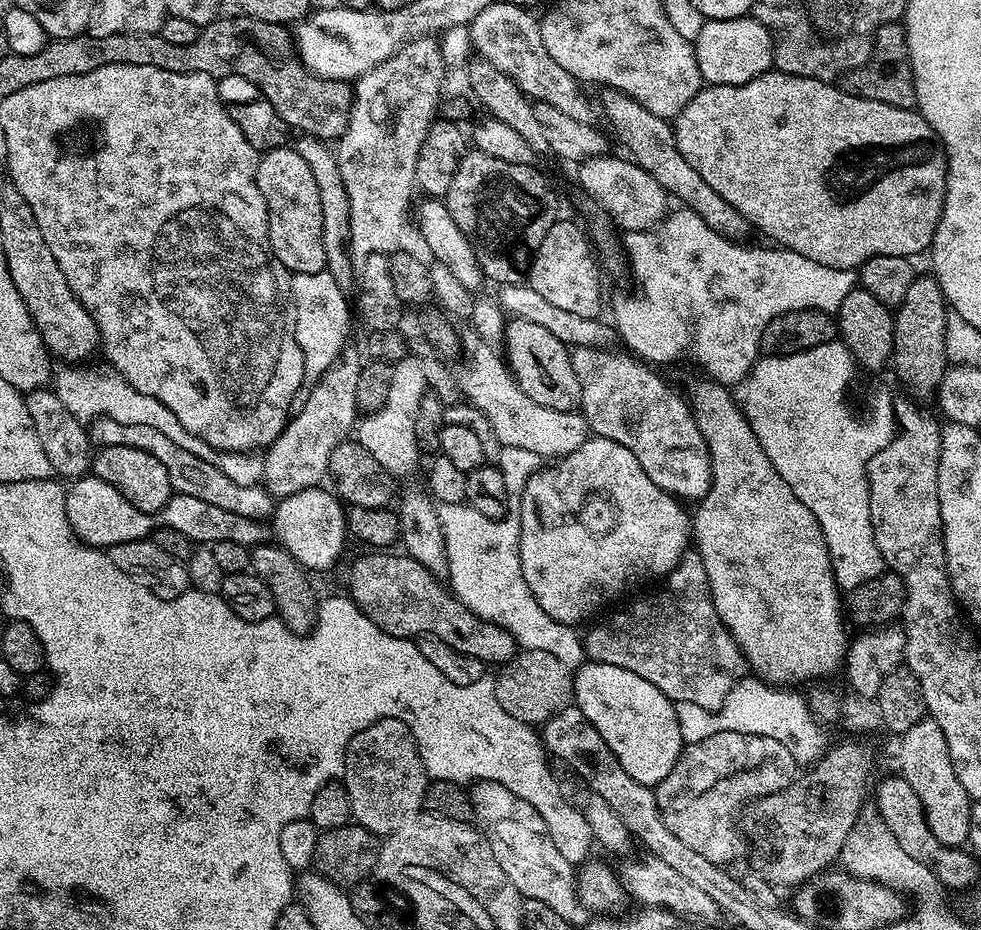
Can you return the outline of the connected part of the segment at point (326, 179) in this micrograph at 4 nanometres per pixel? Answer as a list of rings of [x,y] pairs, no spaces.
[[[301,135],[299,139],[300,141],[295,141],[294,147],[298,154],[302,154],[302,158],[306,158],[306,166],[310,166],[314,173],[314,182],[318,182],[318,194],[322,198],[322,246],[326,250],[327,271],[337,280],[340,288],[351,289],[354,284],[354,263],[350,250],[350,203],[336,153],[325,141],[314,136]]]

